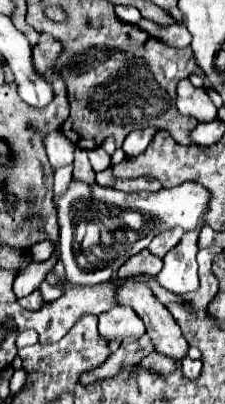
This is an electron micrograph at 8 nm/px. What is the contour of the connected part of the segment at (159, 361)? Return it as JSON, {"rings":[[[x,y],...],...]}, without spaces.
{"rings":[[[152,352],[150,356],[146,356],[146,358],[140,362],[140,366],[150,368],[150,370],[162,374],[162,376],[172,374],[172,372],[176,372],[176,368],[178,368],[178,366],[174,366],[174,360],[172,360],[172,358],[166,358],[164,354],[158,354],[158,352]]]}

